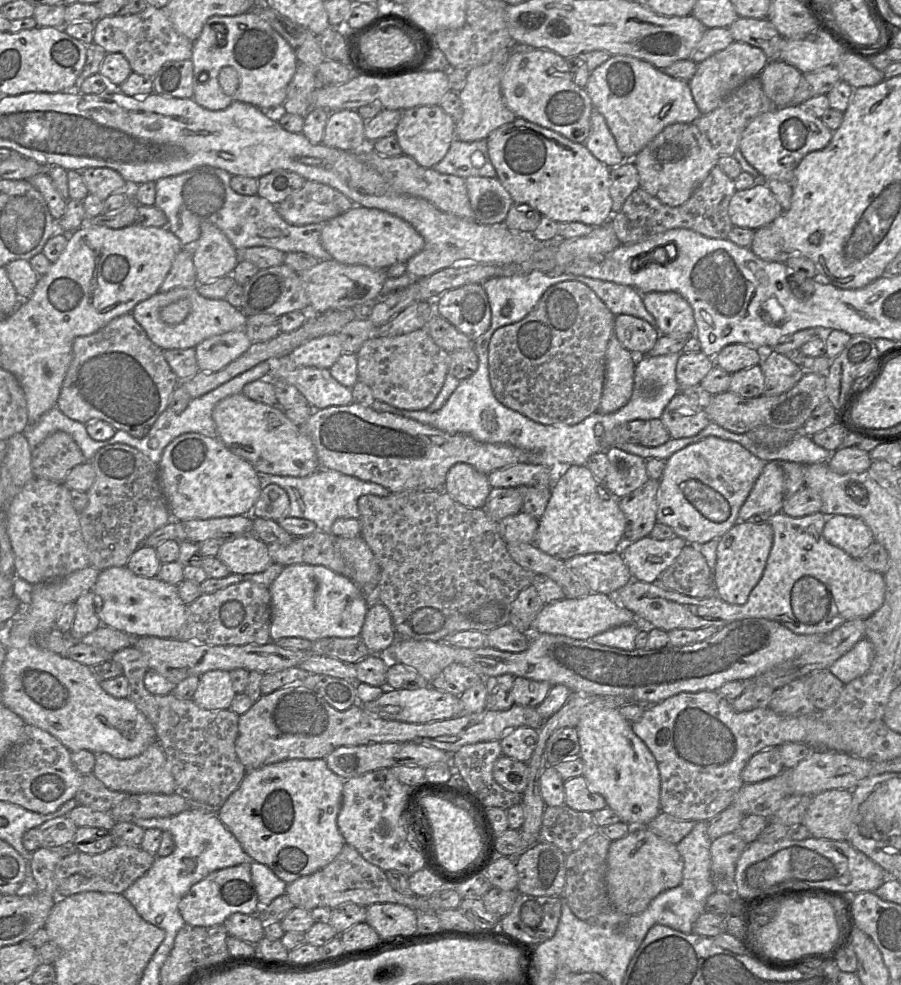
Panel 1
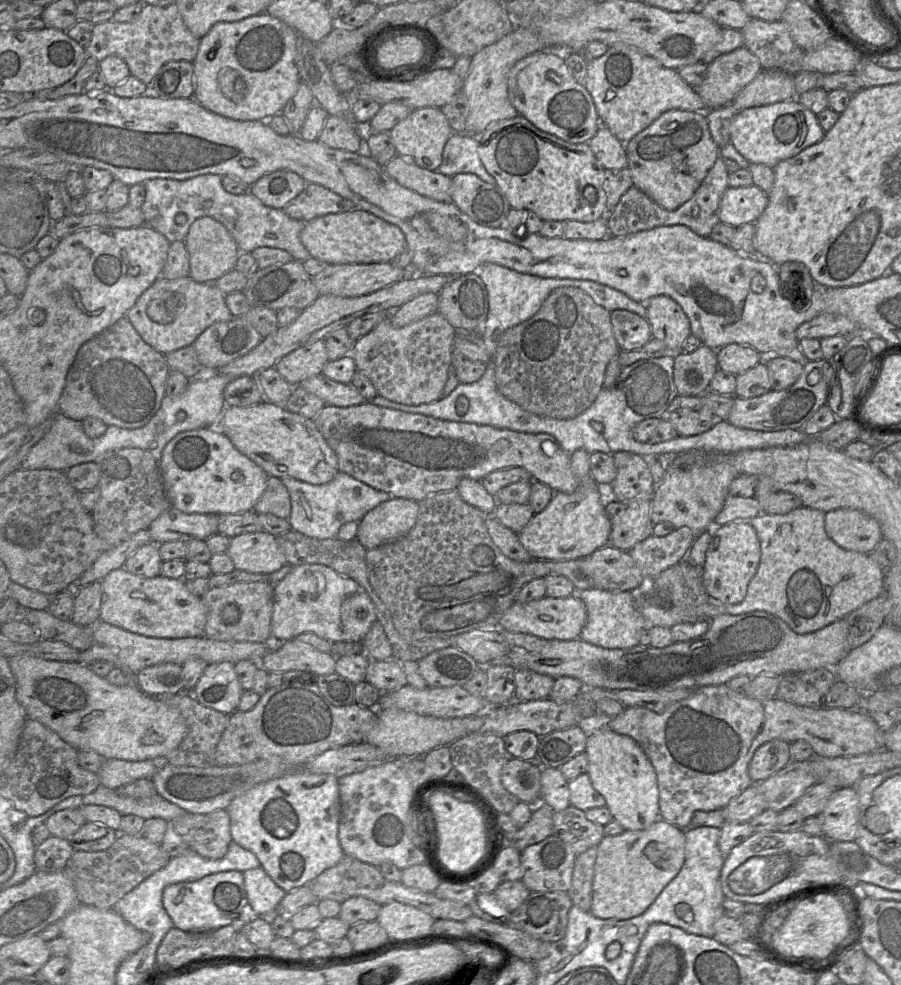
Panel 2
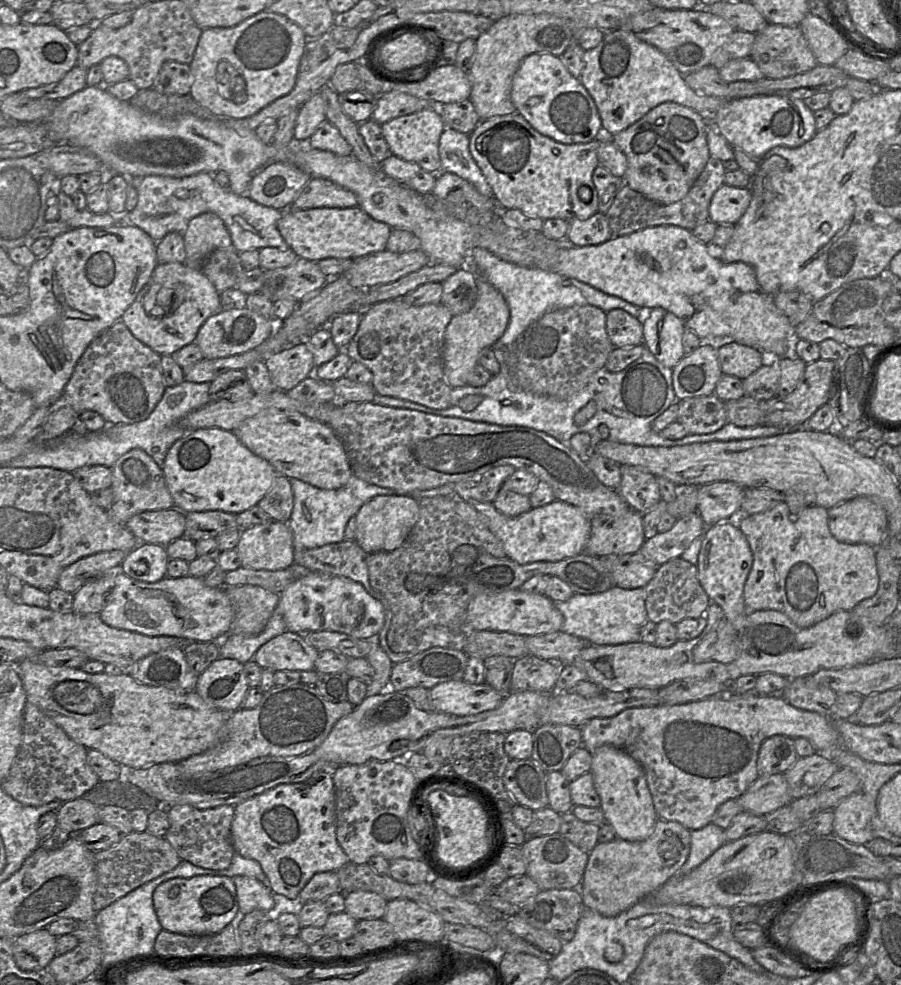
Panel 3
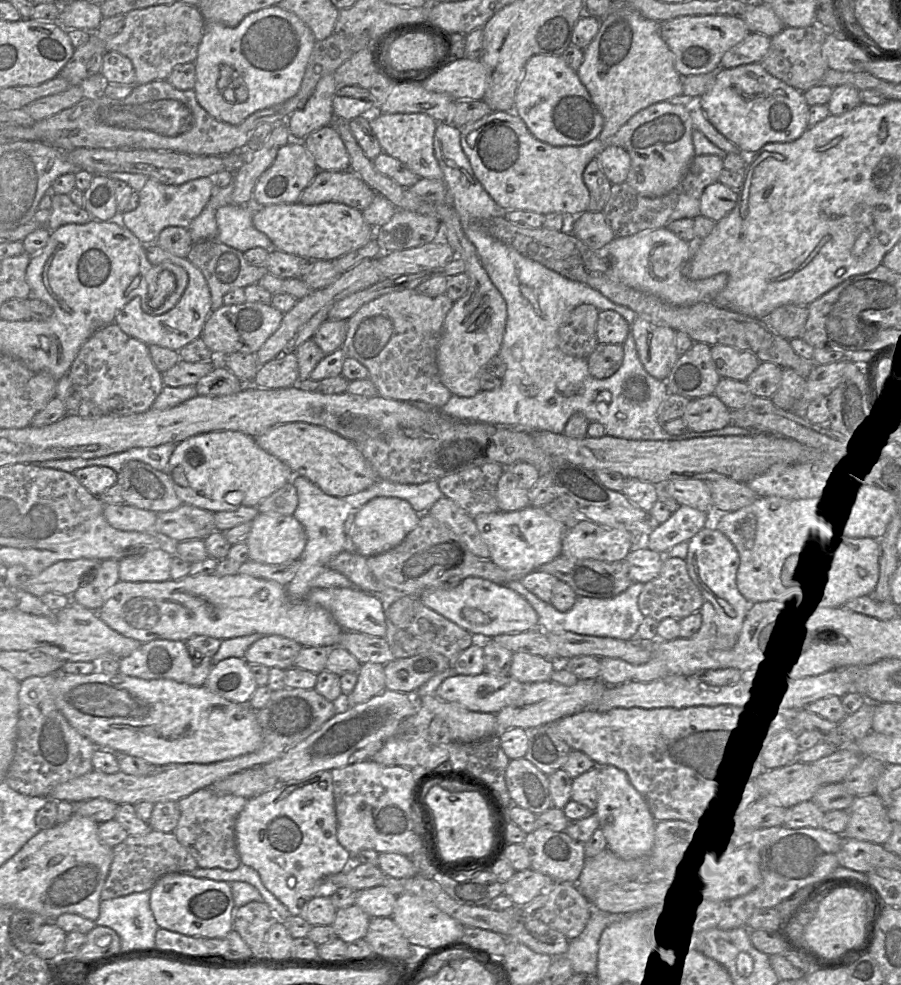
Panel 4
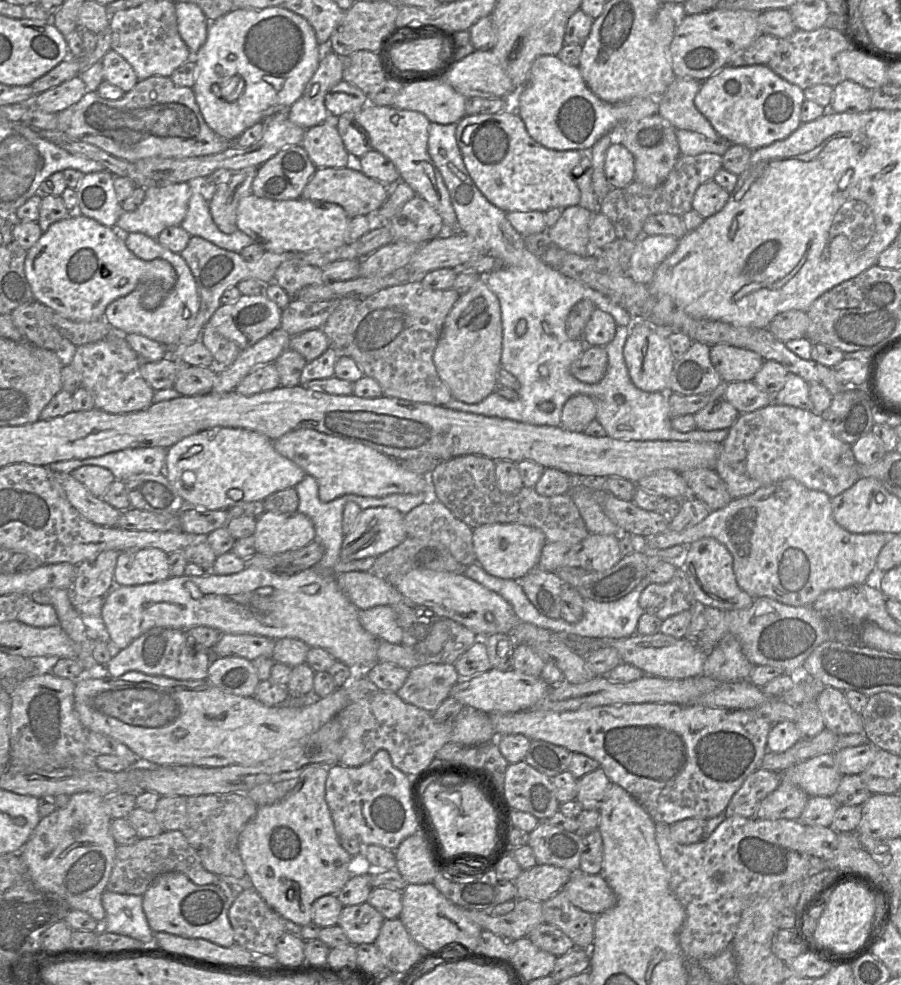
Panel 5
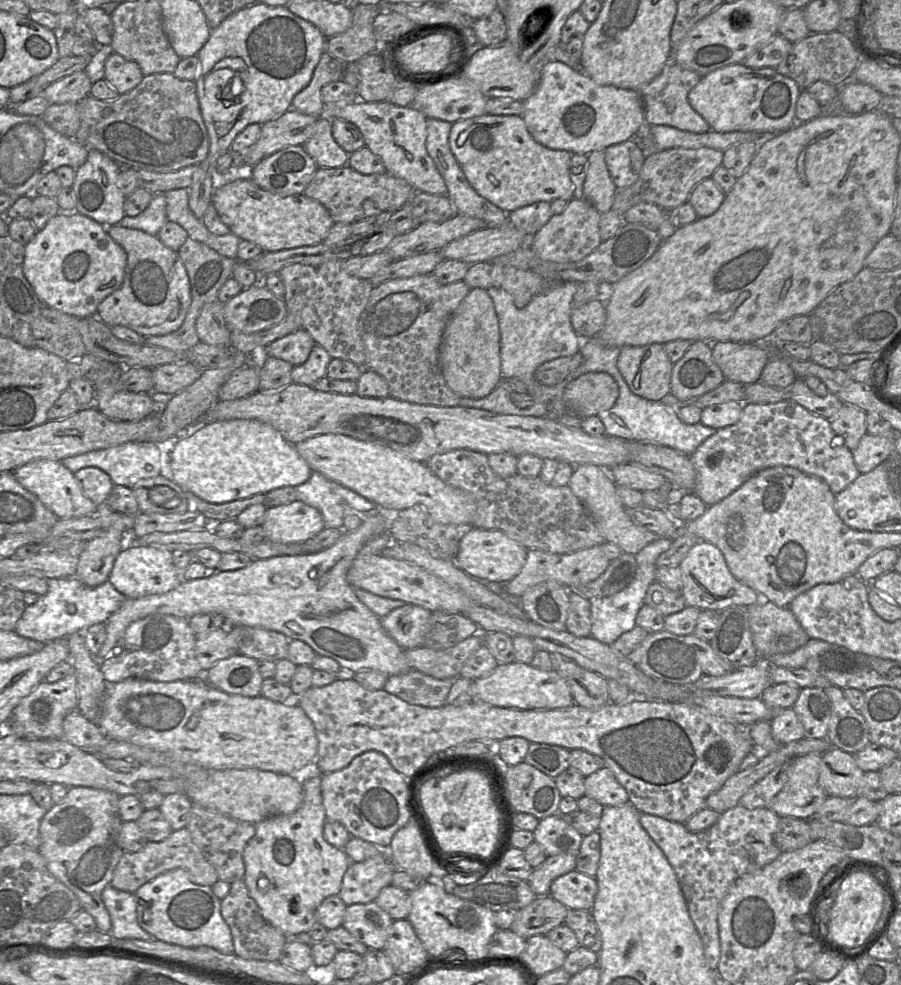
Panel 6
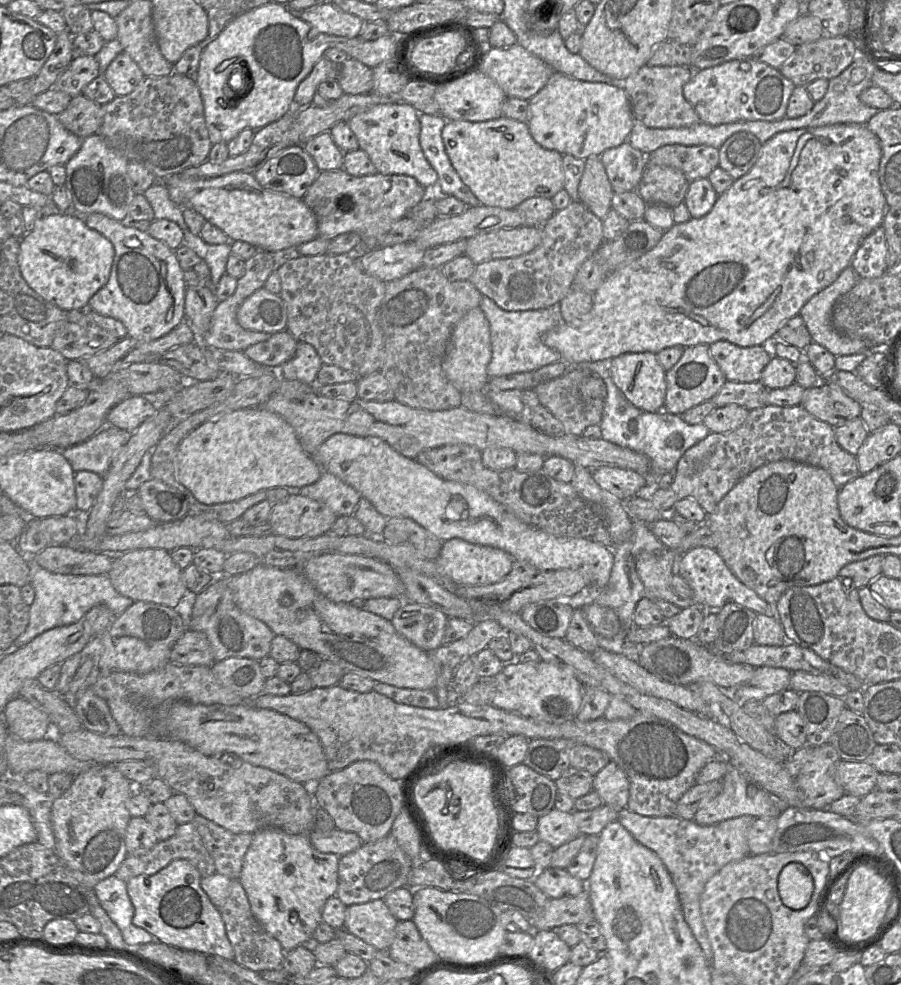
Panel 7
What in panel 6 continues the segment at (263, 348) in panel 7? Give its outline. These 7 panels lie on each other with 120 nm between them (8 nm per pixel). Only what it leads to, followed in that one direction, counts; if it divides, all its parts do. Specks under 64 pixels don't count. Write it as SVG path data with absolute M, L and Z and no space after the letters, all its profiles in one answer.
M299 329L268 344L263 350L269 357L278 358L293 366L303 364L316 345L311 335Z

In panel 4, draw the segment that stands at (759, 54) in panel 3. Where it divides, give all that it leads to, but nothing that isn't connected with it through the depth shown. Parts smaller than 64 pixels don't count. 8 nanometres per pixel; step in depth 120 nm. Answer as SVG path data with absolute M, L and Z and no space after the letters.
M818 24L807 27L784 27L778 34L770 38L770 47L759 62L774 77L801 92L822 84L822 77L828 65L822 54L822 44L827 30Z

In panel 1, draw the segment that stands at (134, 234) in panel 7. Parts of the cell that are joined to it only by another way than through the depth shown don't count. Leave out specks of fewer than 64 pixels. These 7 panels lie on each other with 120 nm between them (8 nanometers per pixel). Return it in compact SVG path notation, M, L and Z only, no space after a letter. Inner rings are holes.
M177 287L167 292L153 294L139 302L131 311L137 323L145 330L149 339L162 350L195 348L203 340L229 331L245 329L247 316L226 299L209 299L202 296L197 287ZM187 300L190 303L190 312L186 318L176 325L165 323L160 312L166 305Z

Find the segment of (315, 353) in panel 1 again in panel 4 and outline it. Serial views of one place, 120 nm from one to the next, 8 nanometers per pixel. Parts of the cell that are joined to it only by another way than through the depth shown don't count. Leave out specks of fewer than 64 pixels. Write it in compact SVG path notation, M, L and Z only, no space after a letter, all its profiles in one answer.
M295 353L283 354L260 366L251 385L260 388L297 386L299 368Z

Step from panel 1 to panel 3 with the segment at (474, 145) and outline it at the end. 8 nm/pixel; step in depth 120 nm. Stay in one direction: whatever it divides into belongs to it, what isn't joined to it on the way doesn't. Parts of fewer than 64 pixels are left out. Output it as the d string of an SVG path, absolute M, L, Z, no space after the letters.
M446 127L440 136L439 155L441 172L453 173L471 183L480 194L493 197L493 190L470 153L469 134Z

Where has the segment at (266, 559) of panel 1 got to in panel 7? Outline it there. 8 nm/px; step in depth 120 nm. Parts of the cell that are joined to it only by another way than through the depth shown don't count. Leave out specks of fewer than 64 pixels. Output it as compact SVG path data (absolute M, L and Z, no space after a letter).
M295 493L272 505L268 523L273 534L301 538L326 534L336 519L325 504Z

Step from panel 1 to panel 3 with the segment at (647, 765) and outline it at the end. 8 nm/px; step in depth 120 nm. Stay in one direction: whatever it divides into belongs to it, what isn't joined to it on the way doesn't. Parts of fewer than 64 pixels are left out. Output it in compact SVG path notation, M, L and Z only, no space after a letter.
M603 745L592 751L590 772L594 787L601 800L605 822L610 824L617 838L637 842L647 839L659 817L647 784L643 767L630 755L611 745Z

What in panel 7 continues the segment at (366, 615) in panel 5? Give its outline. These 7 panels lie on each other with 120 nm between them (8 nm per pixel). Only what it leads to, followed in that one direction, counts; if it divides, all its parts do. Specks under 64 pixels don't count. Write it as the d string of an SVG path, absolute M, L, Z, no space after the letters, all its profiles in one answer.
M405 601L391 622L408 641L431 653L443 645L448 618L446 614L430 606Z

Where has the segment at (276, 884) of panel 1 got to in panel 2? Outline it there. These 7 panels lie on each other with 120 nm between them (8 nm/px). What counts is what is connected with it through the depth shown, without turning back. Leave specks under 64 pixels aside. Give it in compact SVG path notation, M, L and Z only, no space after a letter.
M262 867L243 872L250 914L272 916L286 892L275 884Z

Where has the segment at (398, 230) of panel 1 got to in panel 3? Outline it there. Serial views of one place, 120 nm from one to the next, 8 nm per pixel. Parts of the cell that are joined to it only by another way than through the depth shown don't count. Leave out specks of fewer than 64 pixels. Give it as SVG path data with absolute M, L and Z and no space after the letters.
M359 206L283 210L277 228L289 248L298 258L314 262L326 258L356 259L384 251L392 231L389 225L374 220Z

